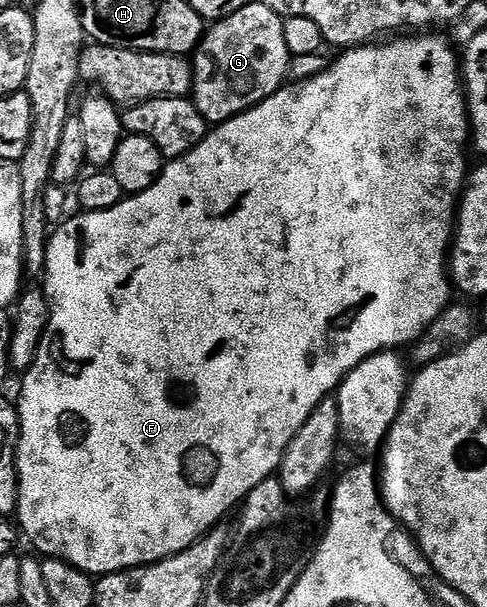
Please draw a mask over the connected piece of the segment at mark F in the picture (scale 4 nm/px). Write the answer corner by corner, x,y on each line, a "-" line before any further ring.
414,35
414,36
418,36
418,37
402,37
402,38
400,38
400,39
399,39
399,41
386,41
386,40
383,40
383,41
382,41
382,42
381,42
381,43
371,43
371,44
369,44
369,45
359,45
359,46
357,46
357,47
350,47
350,48
347,48
347,49
346,49
346,50
345,50
345,52
343,52
343,53
346,53
346,54
344,54
344,55
343,55
343,57
338,57
338,58
336,58
336,59
335,59
335,61
333,61
333,60
331,60
331,61
330,61
330,62
329,62
329,64
327,64
327,66
326,66
326,69
325,69
325,70
324,70
324,71
323,71
323,73
317,73
317,75
316,75
316,76
314,76
314,77
310,77
310,78
308,78
308,80
307,80
307,81
295,81
295,82
293,82
293,83
287,83
287,84
285,84
285,85
283,85
283,86
282,86
282,88
281,88
281,89
277,89
277,90
276,90
276,91
275,91
275,93
274,93
274,94
273,94
273,95
272,95
272,96
270,96
270,97
269,97
269,98
268,98
268,99
264,99
264,100
263,100
263,101
262,101
262,102
260,102
260,103
259,103
259,104
258,104
258,105
254,105
254,106
253,106
253,107
251,107
251,108
250,108
250,109
245,109
245,111
243,111
243,113
241,113
241,114
240,114
240,115
236,115
236,116
235,116
235,117
233,117
233,118
232,118
232,119
228,119
228,120
227,120
227,121
224,121
224,122
221,122
221,123
218,123
218,124
215,124
215,125
214,125
214,126
213,126
213,128
211,128
211,129
210,129
210,130
209,130
209,132
207,132
207,134
206,134
206,138
204,138
204,140
203,140
203,141
201,141
201,143
200,143
200,144
198,144
198,146
196,146
196,147
195,147
195,148
194,148
194,149
193,149
193,150
192,150
192,151
188,151
188,152
187,152
187,153
186,153
186,154
184,154
184,156
183,156
183,157
176,157
176,158
173,158
173,160
171,160
171,161
170,161
170,162
169,162
169,164
167,164
167,165
166,165
166,166
165,166
165,168
163,168
163,171
162,171
162,173
161,173
161,174
160,174
160,176
159,176
159,177
158,177
158,178
157,178
157,179
156,179
156,183
152,183
152,187
148,187
148,188
147,188
147,189
145,189
145,190
144,190
144,191
143,191
143,193
135,193
135,194
133,194
133,195
130,195
130,196
127,196
127,197
126,197
126,198
125,198
125,199
123,199
123,200
122,200
122,202
121,202
121,203
120,203
120,204
118,204
118,205
117,205
117,206
116,206
116,207
112,207
112,208
111,208
111,209
109,209
109,210
108,210
108,211
96,211
96,212
95,212
95,213
87,213
87,212
85,212
85,211
82,211
82,212
79,212
79,214
80,214
80,215
79,215
79,217
74,217
74,218
72,218
72,217
73,217
73,216
71,216
71,217
70,217
70,218
69,218
69,219
66,219
66,220
64,220
64,221
62,221
62,223
61,223
61,224
59,224
59,225
58,225
58,226
57,226
57,228
55,228
55,229
54,229
54,230
53,230
53,233
52,233
52,236
51,236
51,238
50,238
50,245
49,245
49,246
48,246
48,247
47,247
47,248
46,248
46,272
45,272
45,274
44,274
44,282
45,282
45,281
46,281
46,285
45,285
45,284
44,284
44,292
45,292
45,294
46,294
46,298
47,298
47,299
48,299
48,303
49,303
49,304
50,304
50,318
49,318
49,319
48,319
48,327
47,327
47,328
46,328
46,330
45,330
45,331
44,331
44,335
43,335
43,336
42,336
42,342
41,342
41,343
40,343
40,347
39,347
39,348
38,348
38,354
37,354
37,355
36,355
36,359
35,359
35,360
34,360
34,362
33,362
33,363
31,363
31,364
30,364
30,368
29,368
29,369
27,369
27,370
25,370
25,373
24,373
24,376
23,376
23,377
26,377
26,378
24,378
24,379
23,379
23,381
22,381
22,401
21,401
21,400
19,400
19,401
18,401
18,402
17,402
17,406
18,406
18,414
19,414
19,415
20,415
20,419
21,419
21,420
22,420
22,438
20,438
20,439
19,439
19,440
18,440
18,482
19,482
19,483
20,483
20,499
19,499
19,500
18,500
18,511
17,511
17,514
16,514
16,521
17,521
17,524
18,524
18,525
19,525
19,526
20,526
20,529
21,529
21,532
22,532
22,533
23,533
23,534
24,534
24,537
25,537
25,540
26,540
26,537
27,537
27,539
28,539
28,540
30,540
30,541
31,541
31,543
32,543
32,544
34,544
34,545
35,545
35,547
36,547
36,548
38,548
38,549
39,549
39,551
38,551
38,550
37,550
37,552
38,552
38,553
39,553
39,554
41,554
41,556
42,556
42,557
43,557
43,558
47,558
47,557
55,557
55,558
56,558
56,559
60,559
60,560
61,560
61,561
66,561
66,562
67,562
67,563
68,563
68,564
69,564
69,565
71,565
71,566
72,566
72,567
76,567
76,568
77,568
77,569
79,569
79,570
80,570
80,571
84,571
84,572
85,572
85,573
89,573
89,574
91,574
91,575
101,575
101,574
104,574
104,573
119,573
119,571
120,571
120,570
122,570
122,569
132,569
132,568
135,568
135,567
137,567
137,566
140,566
140,565
144,565
144,564
147,564
147,563
153,563
153,562
155,562
155,561
162,561
162,560
164,560
164,559
165,559
165,558
166,558
166,557
171,557
171,556
172,556
172,555
176,555
176,554
177,554
177,553
179,553
179,552
180,552
180,551
184,551
184,550
185,550
185,549
186,549
186,548
188,548
188,547
189,547
189,545
191,545
191,544
192,544
192,543
196,543
196,542
197,542
197,541
198,541
198,538
199,538
199,537
202,537
202,536
203,536
203,535
205,535
205,533
208,533
208,532
210,532
210,530
211,530
211,529
213,529
213,528
215,528
215,526
217,526
217,525
218,525
218,524
219,524
219,522
221,522
221,521
218,521
218,520
220,520
220,519
221,519
221,517
222,517
222,516
224,516
224,515
225,515
225,513
226,513
226,512
228,512
228,511
229,511
229,509
230,509
230,508
232,508
232,507
233,507
233,505
234,505
234,508
235,508
235,507
238,507
238,506
241,506
241,504
242,504
242,502
243,502
243,501
245,501
245,499
246,499
246,497
247,497
247,496
248,496
248,495
249,495
249,494
250,494
250,492
251,492
251,491
253,491
253,490
254,490
254,488
255,488
255,487
257,487
257,485
258,485
258,484
260,484
260,482
262,482
262,481
269,481
269,480
271,480
271,478
273,478
273,477
274,477
274,476
275,476
275,474
277,474
277,473
278,473
278,472
279,472
279,469
280,469
280,466
281,466
281,464
282,464
282,457
283,457
283,456
284,456
284,455
285,455
285,453
286,453
286,448
287,448
287,447
288,447
288,443
289,443
289,442
290,442
290,440
291,440
291,439
293,439
293,437
294,437
294,436
295,436
295,435
296,435
296,434
298,434
298,432
299,432
299,431
300,431
300,427
304,427
304,423
305,423
305,422
306,422
306,420
307,420
307,419
308,419
308,415
312,415
312,411
316,411
316,407
317,407
317,406
318,406
318,404
319,404
319,403
320,403
320,402
321,402
321,401
322,401
322,400
324,400
324,399
325,399
325,398
326,398
326,397
329,397
329,396
331,396
331,394
333,394
333,393
334,393
334,392
335,392
335,390
337,390
337,388
338,388
338,386
339,386
339,385
341,385
341,384
342,384
342,381
343,381
343,379
345,379
345,377
346,377
346,376
348,376
348,375
349,375
349,373
350,373
350,372
352,372
352,370
354,370
354,369
355,369
355,368
356,368
356,366
358,366
358,365
359,365
359,364
360,364
360,363
364,363
364,362
365,362
365,361
366,361
366,360
368,360
368,358
369,358
369,357
371,357
371,356
372,356
372,355
376,355
376,354
377,354
377,353
381,353
381,352
383,352
383,351
394,351
394,350
397,350
397,349
398,349
398,348
399,348
399,347
398,347
398,346
397,346
397,345
406,345
406,344
407,344
407,345
406,345
406,346
409,346
409,345
410,345
410,344
411,344
411,343
413,343
413,342
415,342
415,341
417,341
417,340
418,340
418,338
419,338
419,337
421,337
421,336
422,336
422,334
423,334
423,333
425,333
425,331
426,331
426,329
427,329
427,328
428,328
428,326
430,326
430,324
431,324
431,323
433,323
433,321
434,321
434,320
436,320
436,319
437,319
437,317
439,317
439,315
441,315
441,314
442,314
442,312
443,312
443,311
445,311
445,309
447,309
447,307
448,307
448,306
449,306
449,305
450,305
450,304
451,304
451,301
452,301
452,298
450,298
450,289
451,289
451,293
452,293
452,281
451,281
451,278
450,278
450,277
449,277
449,276
448,276
448,254
449,254
449,252
450,252
450,250
451,250
451,248
452,248
452,238
453,238
453,236
454,236
454,234
455,234
455,232
456,232
456,199
458,199
458,198
461,198
461,196
462,196
462,194
463,194
463,192
464,192
464,186
465,186
465,185
466,185
466,184
467,184
467,181
468,181
468,168
467,168
467,169
466,169
466,149
467,149
467,153
468,153
468,142
469,142
469,141
470,141
470,119
469,119
469,116
468,116
468,110
467,110
467,108
466,108
466,94
465,94
465,92
464,92
464,78
463,78
463,76
462,76
462,74
461,74
461,72
460,72
460,57
459,57
459,54
457,54
457,55
456,55
456,54
454,54
454,53
453,53
453,51
452,51
452,50
450,50
450,45
449,45
449,43
448,43
448,42
446,42
446,41
445,41
445,39
444,39
444,38
442,38
442,37
426,37
426,36
430,36
430,35

